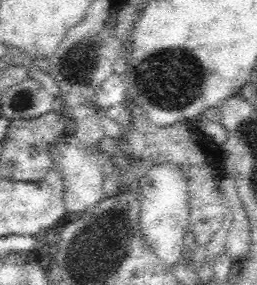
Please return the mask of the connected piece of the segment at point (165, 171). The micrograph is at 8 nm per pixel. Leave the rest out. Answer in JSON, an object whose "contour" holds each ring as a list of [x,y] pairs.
{"contour":[[[164,163],[152,166],[132,185],[141,196],[139,221],[142,237],[158,259],[173,267],[184,257],[184,233],[190,227],[187,177],[176,163]]]}

